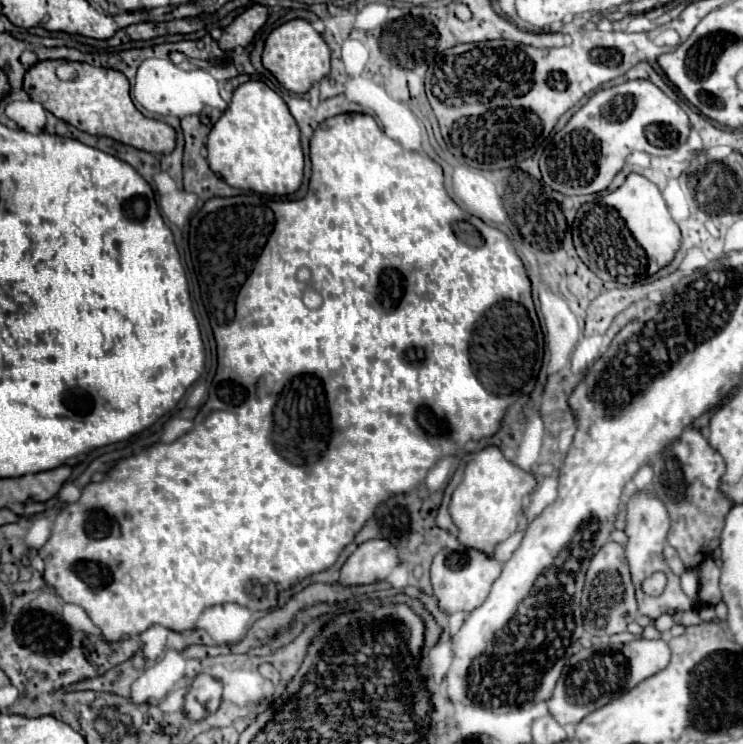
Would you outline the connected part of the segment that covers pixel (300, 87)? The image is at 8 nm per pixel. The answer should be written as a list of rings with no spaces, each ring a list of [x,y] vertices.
[[[296,18],[270,32],[264,42],[262,64],[286,90],[304,94],[314,82],[322,80],[330,72],[330,48],[322,40],[322,36],[310,26],[310,22]]]

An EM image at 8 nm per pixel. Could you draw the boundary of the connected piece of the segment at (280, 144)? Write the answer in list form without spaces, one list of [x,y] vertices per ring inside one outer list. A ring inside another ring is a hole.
[[[250,80],[234,90],[228,108],[208,134],[206,148],[210,170],[232,188],[286,196],[302,184],[304,154],[300,148],[300,130],[286,102],[264,82]]]

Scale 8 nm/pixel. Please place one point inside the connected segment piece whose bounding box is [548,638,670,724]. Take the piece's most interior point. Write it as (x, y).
(593, 677)

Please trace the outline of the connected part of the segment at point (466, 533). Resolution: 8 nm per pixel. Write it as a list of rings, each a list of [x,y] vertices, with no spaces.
[[[486,446],[480,452],[470,454],[464,468],[464,478],[456,486],[450,500],[450,516],[458,528],[458,540],[468,548],[482,552],[494,552],[494,546],[506,540],[518,526],[518,514],[522,510],[522,498],[536,486],[536,478],[504,458],[498,446]]]

